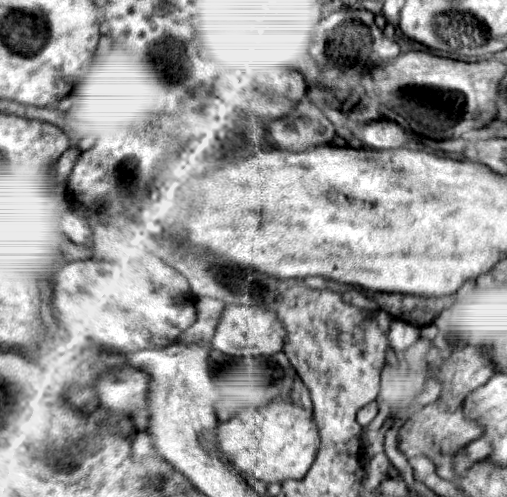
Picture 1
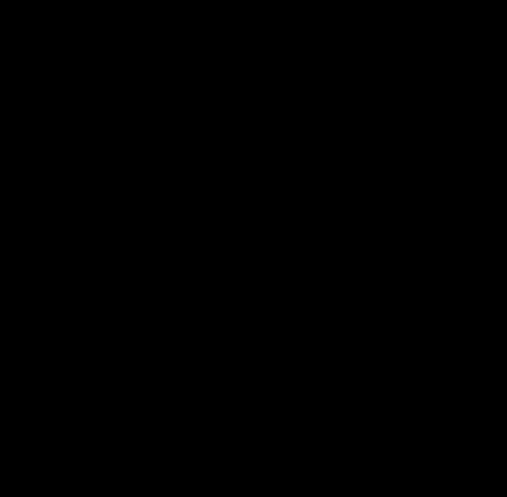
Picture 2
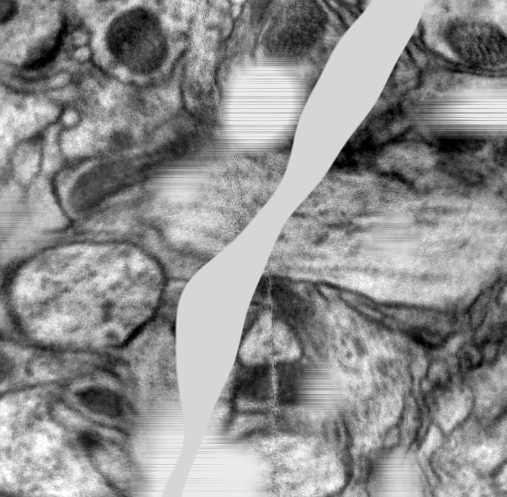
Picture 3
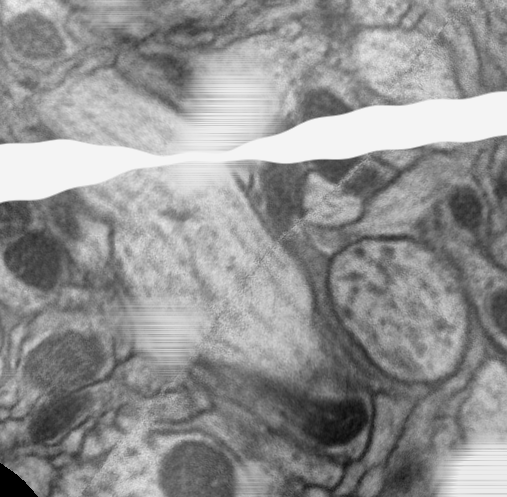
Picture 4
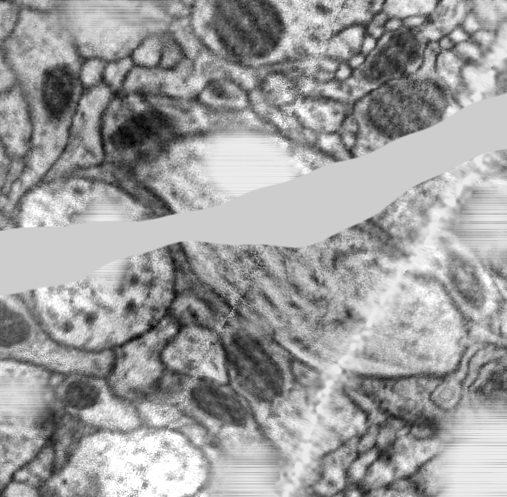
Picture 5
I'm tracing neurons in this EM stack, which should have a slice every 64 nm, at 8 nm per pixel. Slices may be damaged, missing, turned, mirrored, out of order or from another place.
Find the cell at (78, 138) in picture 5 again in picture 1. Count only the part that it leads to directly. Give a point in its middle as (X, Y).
(75, 226)

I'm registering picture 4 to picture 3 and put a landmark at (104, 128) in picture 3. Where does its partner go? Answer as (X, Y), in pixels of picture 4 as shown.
(300, 467)

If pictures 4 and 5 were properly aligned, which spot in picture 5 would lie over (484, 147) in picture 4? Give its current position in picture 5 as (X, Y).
(76, 452)

